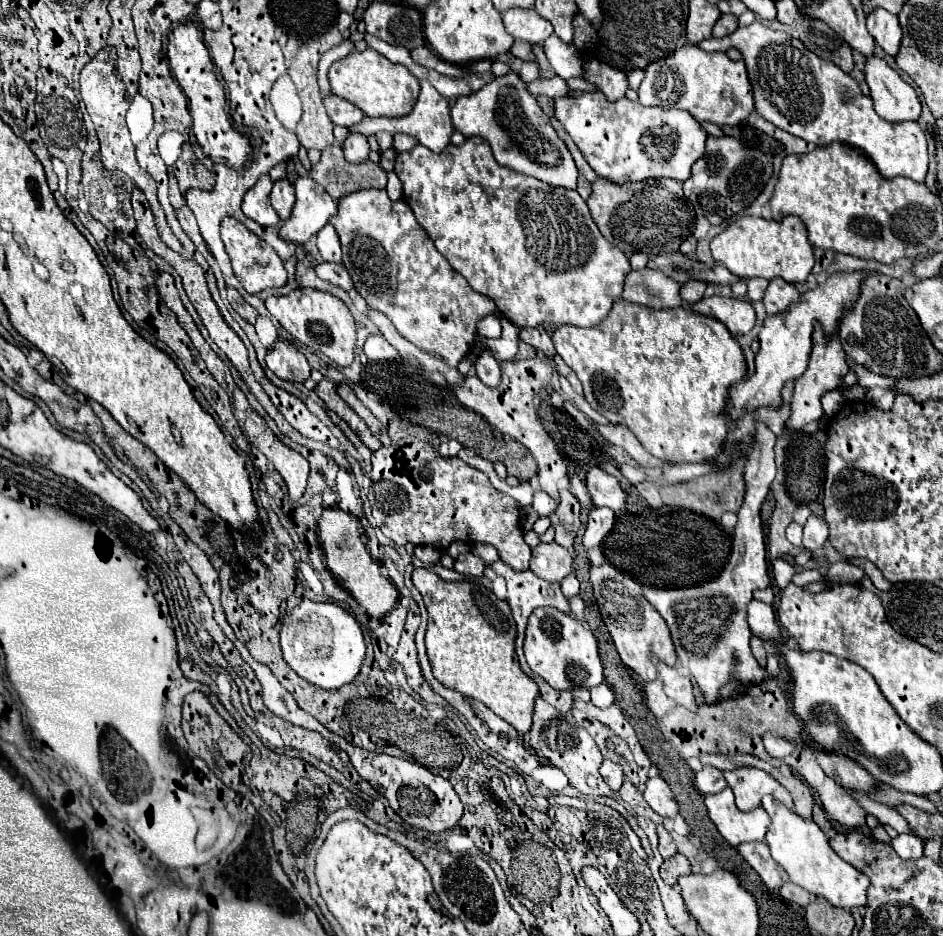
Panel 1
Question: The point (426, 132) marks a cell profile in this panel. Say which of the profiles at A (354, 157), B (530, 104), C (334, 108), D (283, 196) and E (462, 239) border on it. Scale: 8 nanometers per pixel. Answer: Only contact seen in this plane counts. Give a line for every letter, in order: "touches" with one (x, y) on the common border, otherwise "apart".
A: touches (359, 132)
B: touches (450, 116)
C: touches (359, 122)
D: apart
E: touches (434, 151)

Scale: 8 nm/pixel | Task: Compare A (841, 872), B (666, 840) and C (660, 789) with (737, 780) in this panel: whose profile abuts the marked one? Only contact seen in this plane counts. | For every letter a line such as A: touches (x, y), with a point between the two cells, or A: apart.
A: touches (775, 799)
B: apart
C: apart

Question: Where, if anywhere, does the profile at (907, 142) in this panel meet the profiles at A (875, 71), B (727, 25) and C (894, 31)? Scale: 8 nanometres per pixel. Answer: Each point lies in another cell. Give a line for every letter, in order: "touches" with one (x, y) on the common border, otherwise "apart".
A: touches (887, 119)
B: touches (726, 35)
C: apart

